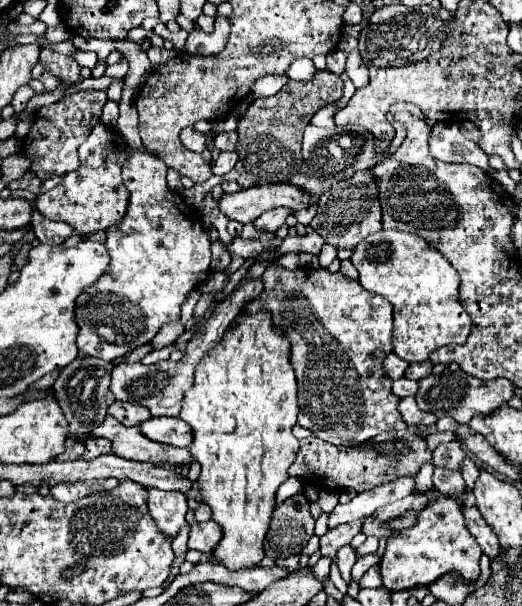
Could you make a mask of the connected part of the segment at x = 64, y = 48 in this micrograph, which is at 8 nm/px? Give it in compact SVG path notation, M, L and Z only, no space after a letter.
M45 36L39 37L39 45L41 48L50 48L53 51L59 52L61 54L73 57L77 48L74 46L71 40L65 40L60 44L45 44Z

